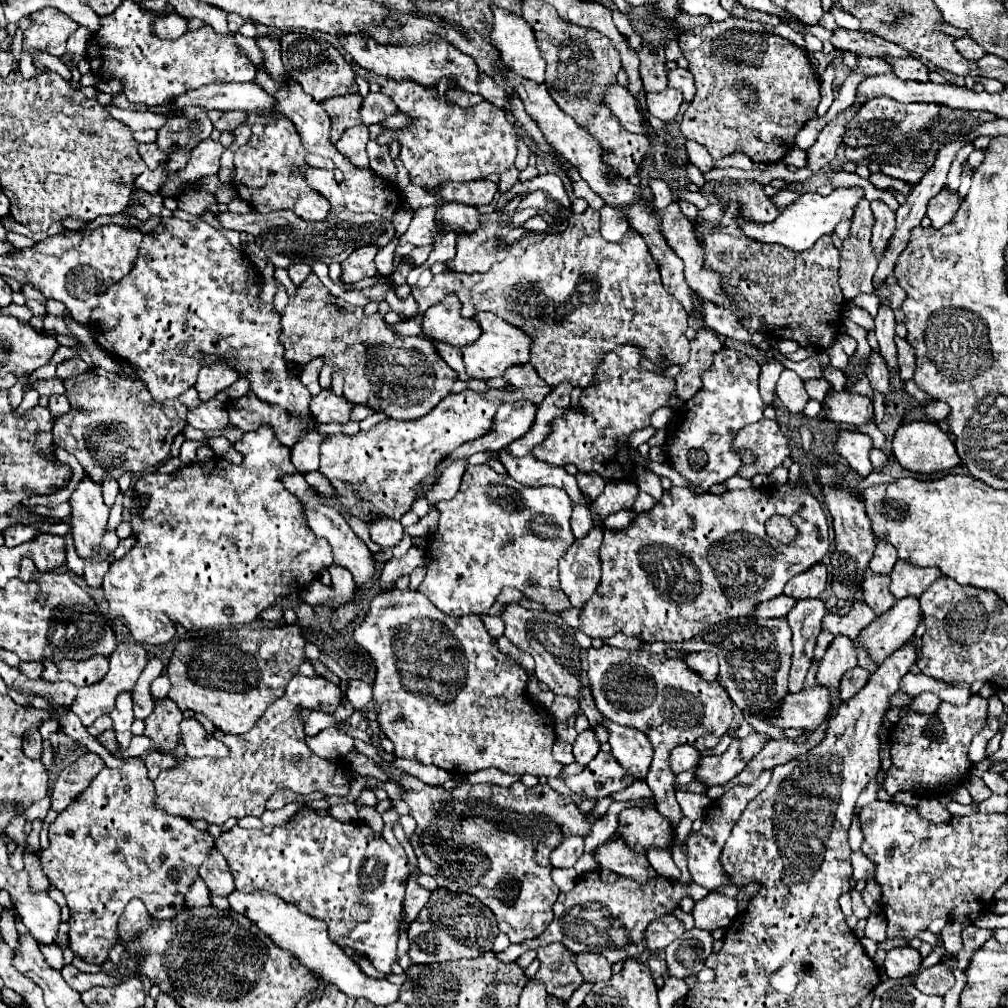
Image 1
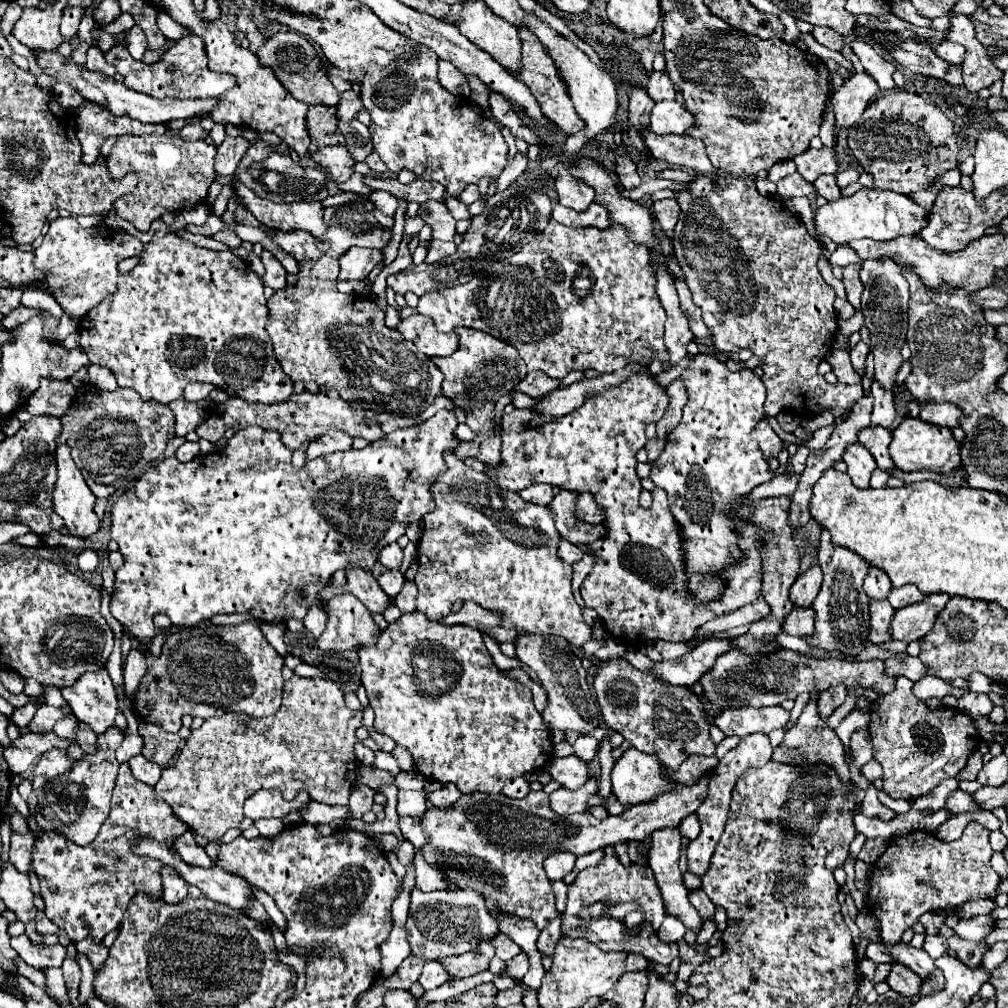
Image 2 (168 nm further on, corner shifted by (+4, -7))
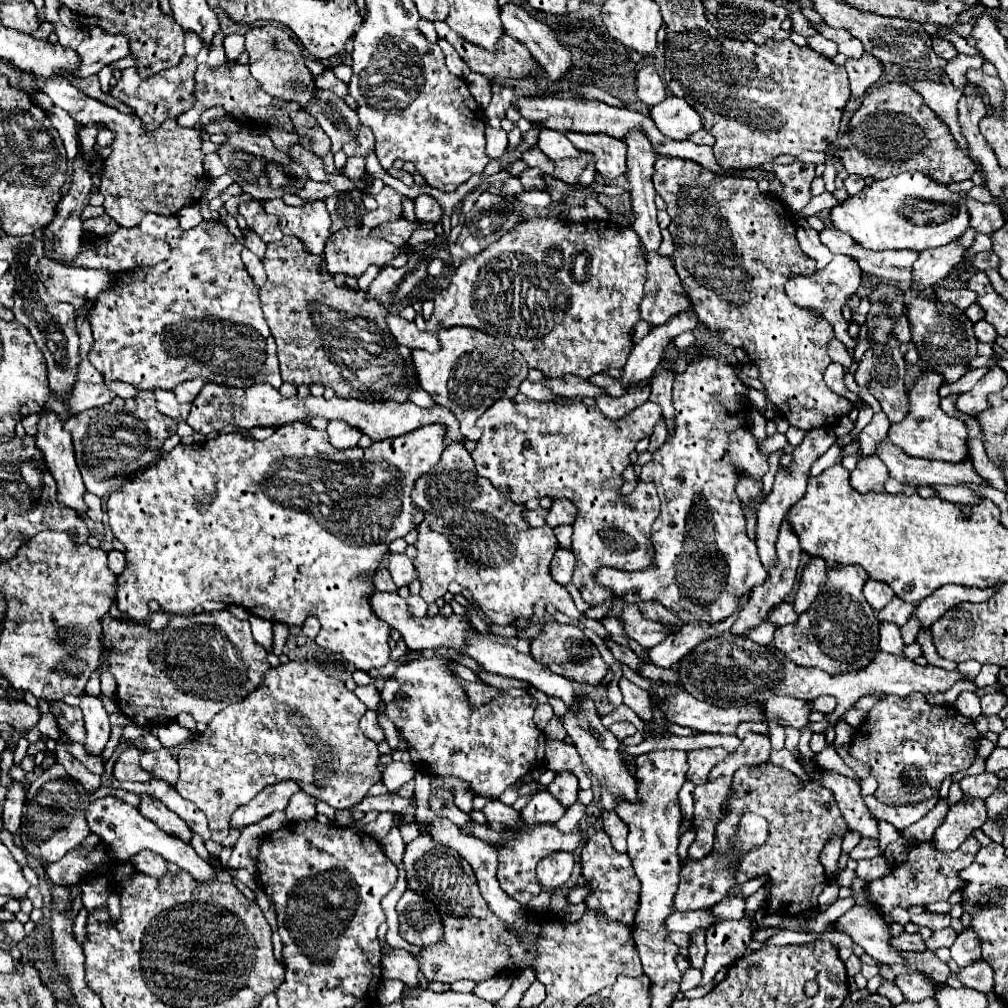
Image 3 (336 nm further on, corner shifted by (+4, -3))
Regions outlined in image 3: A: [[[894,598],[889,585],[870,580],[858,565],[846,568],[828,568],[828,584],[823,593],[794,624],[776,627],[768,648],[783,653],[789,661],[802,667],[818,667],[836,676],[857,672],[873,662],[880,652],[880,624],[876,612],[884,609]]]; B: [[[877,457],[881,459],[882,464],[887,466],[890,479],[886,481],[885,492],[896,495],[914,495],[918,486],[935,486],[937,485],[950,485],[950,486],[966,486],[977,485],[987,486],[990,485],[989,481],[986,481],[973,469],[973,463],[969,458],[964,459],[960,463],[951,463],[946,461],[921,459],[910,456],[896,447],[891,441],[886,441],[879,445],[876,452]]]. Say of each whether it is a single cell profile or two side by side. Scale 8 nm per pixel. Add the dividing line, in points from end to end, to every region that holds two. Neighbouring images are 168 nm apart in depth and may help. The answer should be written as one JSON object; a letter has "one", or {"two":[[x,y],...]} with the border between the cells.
{"A":{"two":[[869,580],[862,587],[862,595],[875,612]]},"B":{"two":[[890,478],[892,477],[917,486]]}}

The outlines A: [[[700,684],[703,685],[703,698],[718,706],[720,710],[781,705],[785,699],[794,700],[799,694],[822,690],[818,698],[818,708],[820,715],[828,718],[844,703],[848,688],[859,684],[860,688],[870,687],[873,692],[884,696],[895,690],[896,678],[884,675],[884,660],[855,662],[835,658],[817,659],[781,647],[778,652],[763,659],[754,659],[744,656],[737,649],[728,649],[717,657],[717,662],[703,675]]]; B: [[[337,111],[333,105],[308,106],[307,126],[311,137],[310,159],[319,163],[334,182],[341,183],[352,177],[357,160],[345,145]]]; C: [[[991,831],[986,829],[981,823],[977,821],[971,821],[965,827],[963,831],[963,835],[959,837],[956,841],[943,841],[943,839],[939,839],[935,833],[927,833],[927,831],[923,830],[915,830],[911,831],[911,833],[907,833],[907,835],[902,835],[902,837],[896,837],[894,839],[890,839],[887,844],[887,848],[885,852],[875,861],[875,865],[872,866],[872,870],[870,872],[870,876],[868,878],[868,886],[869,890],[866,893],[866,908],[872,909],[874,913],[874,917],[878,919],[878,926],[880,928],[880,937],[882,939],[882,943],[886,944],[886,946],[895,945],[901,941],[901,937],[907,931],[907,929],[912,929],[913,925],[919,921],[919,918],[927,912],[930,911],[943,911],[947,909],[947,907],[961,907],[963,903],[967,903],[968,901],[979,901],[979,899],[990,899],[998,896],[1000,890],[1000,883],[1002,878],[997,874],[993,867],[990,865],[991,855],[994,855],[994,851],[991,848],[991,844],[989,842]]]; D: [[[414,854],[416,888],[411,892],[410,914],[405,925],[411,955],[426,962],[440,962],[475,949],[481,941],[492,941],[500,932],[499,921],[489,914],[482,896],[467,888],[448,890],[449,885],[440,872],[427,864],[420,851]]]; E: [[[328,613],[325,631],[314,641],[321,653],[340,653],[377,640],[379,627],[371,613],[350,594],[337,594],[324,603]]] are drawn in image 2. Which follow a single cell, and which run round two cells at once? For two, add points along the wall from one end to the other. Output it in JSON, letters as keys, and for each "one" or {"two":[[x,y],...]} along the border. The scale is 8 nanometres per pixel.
{"A":{"two":[[847,688],[839,683],[822,690]]},"B":{"two":[[344,145],[328,145],[311,152]]},"C":"one","D":{"two":[[415,888],[423,891],[430,889],[447,890]]},"E":"one"}

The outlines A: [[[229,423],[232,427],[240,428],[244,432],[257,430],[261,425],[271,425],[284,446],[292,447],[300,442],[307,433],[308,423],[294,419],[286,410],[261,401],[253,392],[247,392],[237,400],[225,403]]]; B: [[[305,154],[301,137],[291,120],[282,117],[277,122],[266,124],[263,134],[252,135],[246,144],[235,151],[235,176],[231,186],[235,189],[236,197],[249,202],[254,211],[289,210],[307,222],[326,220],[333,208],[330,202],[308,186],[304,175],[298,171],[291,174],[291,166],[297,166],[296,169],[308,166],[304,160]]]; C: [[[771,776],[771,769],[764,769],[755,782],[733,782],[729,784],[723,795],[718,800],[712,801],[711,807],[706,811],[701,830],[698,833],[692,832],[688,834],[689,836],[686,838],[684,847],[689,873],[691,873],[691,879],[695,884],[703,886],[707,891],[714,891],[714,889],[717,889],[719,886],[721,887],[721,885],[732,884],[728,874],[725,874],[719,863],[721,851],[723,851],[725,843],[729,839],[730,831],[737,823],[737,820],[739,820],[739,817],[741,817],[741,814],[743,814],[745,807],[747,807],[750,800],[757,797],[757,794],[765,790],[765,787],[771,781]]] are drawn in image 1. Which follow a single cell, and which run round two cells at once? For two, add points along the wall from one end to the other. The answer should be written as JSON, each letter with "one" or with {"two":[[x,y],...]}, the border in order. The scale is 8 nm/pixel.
{"A":"one","B":"one","C":"one"}

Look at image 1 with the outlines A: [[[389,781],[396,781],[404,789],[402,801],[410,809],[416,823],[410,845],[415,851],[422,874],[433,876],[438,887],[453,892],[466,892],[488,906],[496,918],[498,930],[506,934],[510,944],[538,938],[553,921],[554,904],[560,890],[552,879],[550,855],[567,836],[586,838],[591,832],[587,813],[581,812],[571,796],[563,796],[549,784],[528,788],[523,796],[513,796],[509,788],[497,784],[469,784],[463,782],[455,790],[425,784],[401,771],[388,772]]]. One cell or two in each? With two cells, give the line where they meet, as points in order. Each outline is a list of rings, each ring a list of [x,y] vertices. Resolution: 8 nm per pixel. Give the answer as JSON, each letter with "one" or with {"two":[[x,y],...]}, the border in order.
{"A":"one"}

